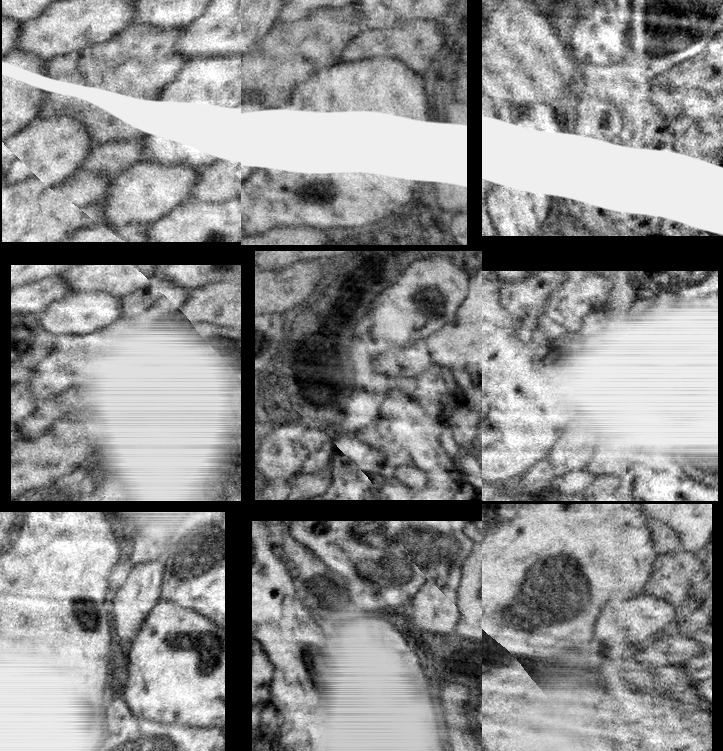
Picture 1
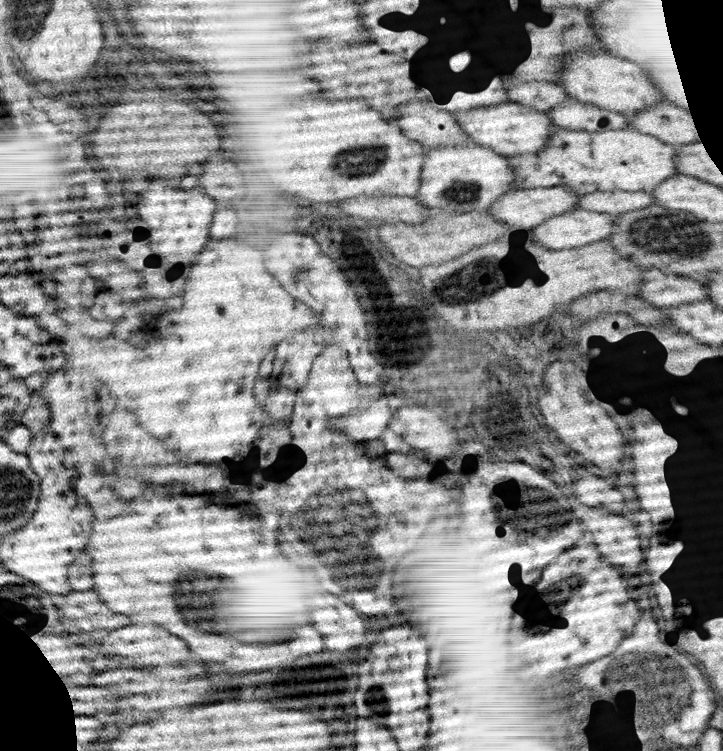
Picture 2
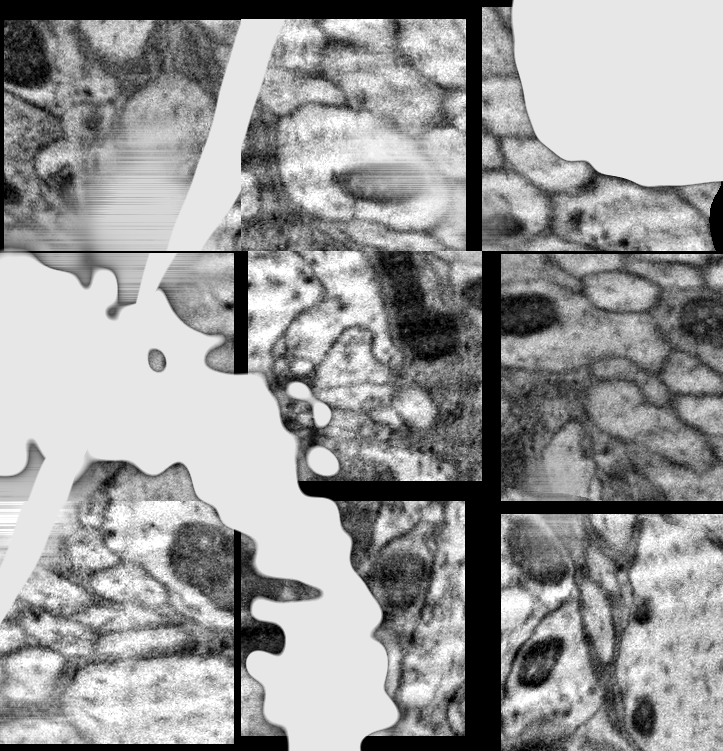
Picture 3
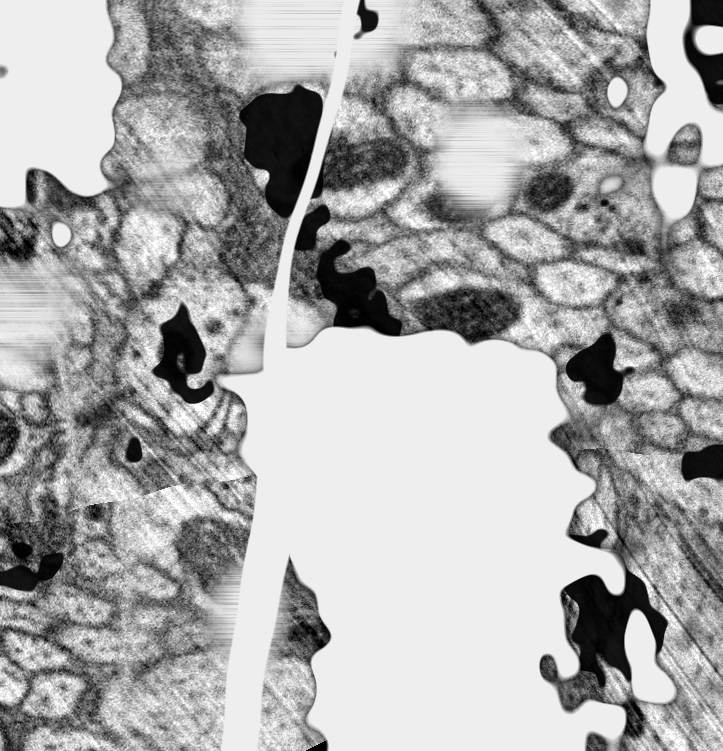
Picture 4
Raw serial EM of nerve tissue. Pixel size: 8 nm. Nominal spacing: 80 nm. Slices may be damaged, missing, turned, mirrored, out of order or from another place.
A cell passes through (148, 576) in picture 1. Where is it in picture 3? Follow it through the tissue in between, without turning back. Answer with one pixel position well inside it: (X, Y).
(597, 605)

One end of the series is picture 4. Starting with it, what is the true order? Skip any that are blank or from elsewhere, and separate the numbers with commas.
4, 3, 2, 1

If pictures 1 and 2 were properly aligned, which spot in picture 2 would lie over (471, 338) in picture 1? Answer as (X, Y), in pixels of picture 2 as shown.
(262, 311)

